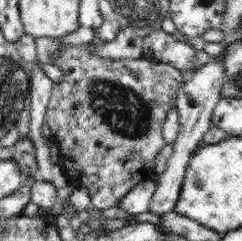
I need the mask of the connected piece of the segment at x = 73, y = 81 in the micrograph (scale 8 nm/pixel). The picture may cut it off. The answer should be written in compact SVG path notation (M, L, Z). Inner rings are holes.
M39 37L39 38L38 38L38 39L36 39L36 51L37 51L37 57L38 57L38 58L39 58L39 61L40 61L40 63L45 63L45 64L56 64L56 65L61 65L61 67L63 67L63 73L65 73L65 76L63 76L63 82L61 82L61 84L59 84L59 86L54 86L54 88L53 88L53 92L52 92L52 96L51 96L51 100L50 100L50 104L49 104L49 108L48 108L48 110L47 110L47 113L46 113L46 118L47 118L47 119L46 119L46 122L47 122L47 125L48 125L48 128L49 128L49 129L50 129L50 130L51 130L51 131L52 131L52 134L53 134L53 138L54 138L54 141L55 141L55 142L56 142L56 144L57 144L57 145L58 145L58 147L59 147L59 150L60 150L60 151L61 151L61 154L62 154L62 155L63 155L63 157L62 157L62 158L61 158L61 160L60 160L60 162L59 162L59 165L60 165L60 166L61 166L61 168L62 168L62 169L63 169L63 170L64 170L64 171L66 171L66 175L67 175L67 176L68 176L68 178L69 178L69 179L70 179L70 180L71 180L71 182L72 182L72 183L74 183L74 184L76 184L76 185L77 185L77 186L78 186L78 185L80 185L80 186L85 186L85 188L87 188L87 190L88 190L88 193L89 193L89 194L90 194L90 205L89 205L89 206L90 206L90 209L92 209L92 208L96 208L96 209L98 209L98 210L100 210L100 211L102 211L102 210L105 210L105 208L111 208L111 207L112 207L112 206L115 206L115 203L116 203L116 201L117 201L117 200L118 200L118 199L119 199L119 198L121 198L121 196L123 196L123 195L124 195L124 194L125 194L125 193L126 193L126 192L127 192L127 191L128 191L128 190L131 190L131 188L132 188L132 187L134 187L134 186L137 186L137 184L139 184L139 182L145 182L145 180L150 180L150 179L151 179L151 178L152 178L152 177L153 177L153 175L154 175L154 173L153 173L153 165L152 165L152 162L153 162L153 159L154 159L154 158L155 158L155 155L156 155L156 154L157 154L157 153L158 153L158 152L159 152L159 151L160 151L160 150L161 150L161 148L163 148L163 146L165 146L165 144L167 144L167 143L166 143L166 142L165 142L165 139L163 139L163 135L162 135L162 132L161 132L161 128L163 128L163 123L164 123L164 122L165 122L165 120L167 120L167 114L169 114L169 110L173 110L173 108L175 108L175 107L176 107L176 106L177 106L177 92L178 92L178 90L179 90L179 88L181 88L181 85L182 85L182 84L183 84L183 83L184 83L184 81L185 81L185 79L186 79L186 77L184 77L184 76L183 76L183 74L182 74L182 73L181 73L181 72L179 72L179 71L178 71L178 70L175 70L175 68L173 68L173 67L172 67L172 66L169 66L169 64L164 64L164 63L161 63L161 62L158 62L158 63L157 63L157 62L155 62L155 61L154 61L154 62L153 62L153 61L150 61L150 60L149 60L149 59L147 59L147 58L145 58L145 57L143 57L143 58L135 58L135 59L124 59L124 58L118 58L118 59L99 59L99 58L95 58L95 57L91 57L91 53L89 53L89 51L88 51L88 48L86 48L86 44L82 44L82 45L78 45L78 46L76 46L76 47L71 47L71 48L61 48L61 49L60 49L60 48L59 48L59 47L58 47L58 46L56 46L56 45L55 45L55 43L54 43L54 42L53 42L53 41L54 41L54 39L53 39L53 38L40 38L40 37ZM56 49L60 49L60 50L62 50L62 51L61 51L61 54L62 54L62 55L61 55L61 58L60 58L60 59L59 59L59 60L57 60L57 61L54 61L54 60L53 60L53 59L52 59L52 57L53 57L53 54L54 54L54 53L55 53L55 52L58 52L58 51L54 51L54 50L56 50Z

